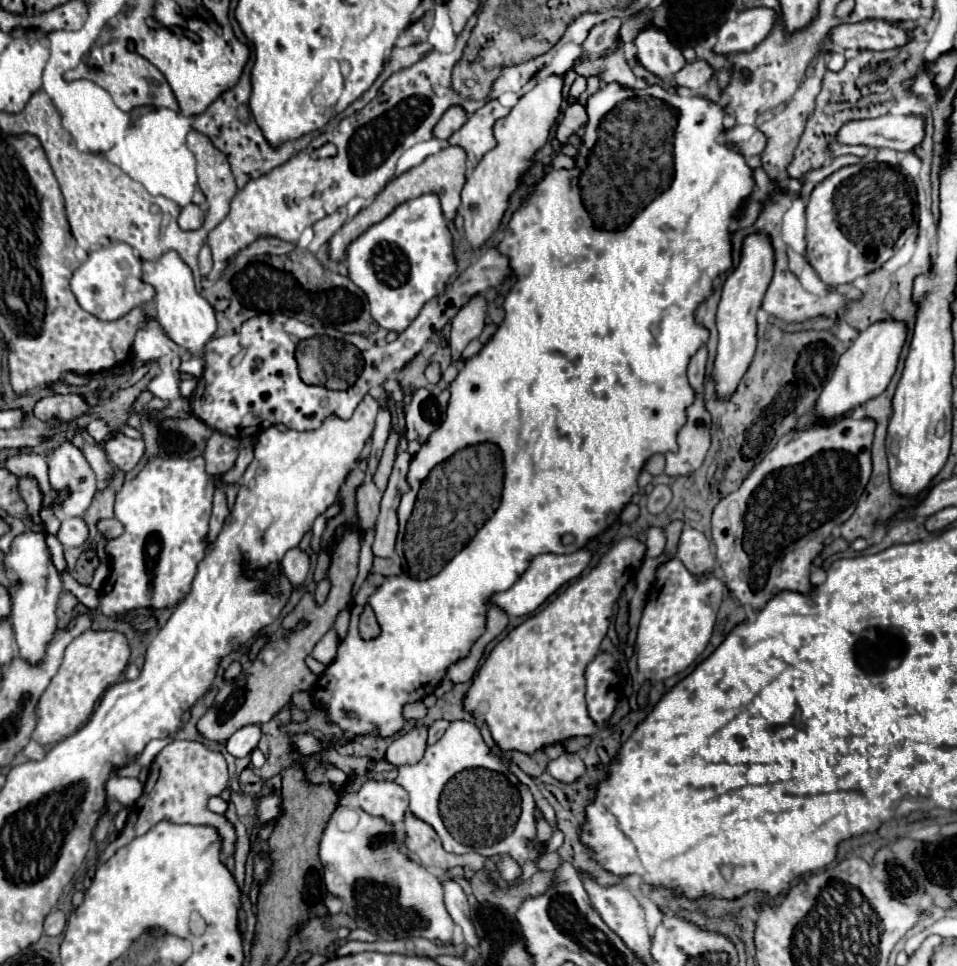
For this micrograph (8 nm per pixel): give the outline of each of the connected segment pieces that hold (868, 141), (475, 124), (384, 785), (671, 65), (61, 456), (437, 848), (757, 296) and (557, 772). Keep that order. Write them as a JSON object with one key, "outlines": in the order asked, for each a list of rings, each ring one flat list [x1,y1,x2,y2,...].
{"outlines":[[[880,116,874,120,854,120,840,128,838,142,864,144,870,148,912,150,924,138,922,116]],[[488,100,484,108,476,110,468,118,468,122,450,136,450,146,460,146,466,152,468,162,476,166,476,162,480,162,480,158,484,158,488,150,496,148,492,126,496,124,496,120,506,118,508,114,510,108,504,108,498,100]],[[368,780,358,790,358,806,372,816,380,816,386,822,402,822,408,810,408,794,396,782]],[[648,28,638,34,634,44,638,48,638,62,660,80,674,76,686,66,682,50,674,46,662,30]],[[64,442,56,452,48,454,46,460,52,490,64,490,58,510,66,516,80,518,96,494,96,474,72,442]],[[406,814,406,848,416,854,426,868,440,868,440,870,450,870,454,866,468,866,468,878,472,880,484,866,484,858,478,856,476,852,456,856,450,854,442,848,440,838,436,832,422,820,414,818,412,814]],[[748,234,742,240,740,264,728,274,722,286,722,298,718,304,716,326,720,326,720,342,718,354,714,360,716,370,716,394,720,398,728,398,740,378,744,376,754,352,756,352,756,312,766,294,768,282,772,280,772,242,768,242,768,234]],[[564,752,560,758,556,758,556,760,552,760,552,762,548,764,548,772,550,772,552,778,556,778,558,782,572,784,572,782,580,780,580,778,586,774,586,766,584,766,584,762,580,760,578,754]]]}

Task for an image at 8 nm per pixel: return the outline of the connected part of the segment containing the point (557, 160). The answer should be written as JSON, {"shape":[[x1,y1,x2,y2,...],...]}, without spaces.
{"shape":[[552,153,551,156,552,166,556,169,571,169,575,166,575,160,572,157,566,156,564,154]]}

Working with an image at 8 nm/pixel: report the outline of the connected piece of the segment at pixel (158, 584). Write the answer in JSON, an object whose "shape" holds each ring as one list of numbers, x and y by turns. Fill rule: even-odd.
{"shape":[[152,456,140,468,140,472,122,484,116,492,114,516,124,524,124,534,108,540,106,552,110,556,110,576,100,588,100,610,104,616,114,616,122,620,134,610,152,608,164,610,178,606,192,584,196,566,206,554,204,536,208,532,208,518,212,510,212,494,216,490,216,480,206,474,204,458,184,460,184,458,160,458]]}

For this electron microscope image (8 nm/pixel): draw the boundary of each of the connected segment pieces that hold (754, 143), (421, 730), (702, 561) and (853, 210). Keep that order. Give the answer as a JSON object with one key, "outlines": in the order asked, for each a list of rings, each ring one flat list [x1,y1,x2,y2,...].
{"outlines":[[[754,132,750,140,742,142,742,146,738,146,738,150,748,158,748,156,758,156,766,146,766,138,762,132]],[[418,726,410,732,398,734,394,738,394,742,388,746,384,758,392,766,400,768,400,766,406,766,406,764,416,764,422,758,424,750,426,750,426,728]],[[686,528,682,532,676,558,680,558,680,562,688,566,688,572,696,574,696,578,700,578,700,574,708,574,708,570,712,570,712,574,716,572,710,540,694,528]],[[880,162,840,168,820,182,810,194,810,202,806,206,806,258,818,272,820,280,832,288,866,276,870,270,882,266,896,254,904,232,914,222,912,210,914,202,910,198,906,178,896,168,888,166,886,170,886,164]]]}

